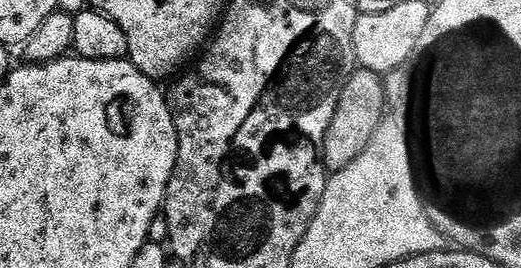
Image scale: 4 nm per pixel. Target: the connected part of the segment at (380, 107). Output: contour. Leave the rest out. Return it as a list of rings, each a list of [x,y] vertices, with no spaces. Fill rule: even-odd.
[[[357,67],[354,70],[345,82],[344,80],[340,82],[339,92],[333,105],[333,115],[325,128],[325,138],[319,142],[320,156],[324,164],[329,167],[344,167],[359,156],[368,140],[372,138],[377,125],[382,122],[383,114],[387,109],[386,86],[382,78],[370,69]],[[340,89],[341,94],[339,94]]]

